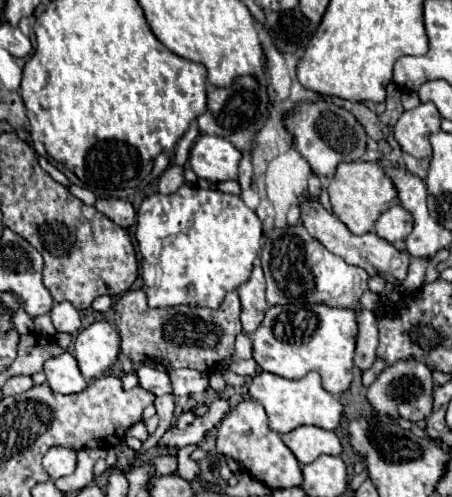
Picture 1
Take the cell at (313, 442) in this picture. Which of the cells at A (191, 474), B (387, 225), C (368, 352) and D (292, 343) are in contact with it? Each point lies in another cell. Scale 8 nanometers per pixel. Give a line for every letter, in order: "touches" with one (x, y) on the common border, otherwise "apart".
A: apart
B: apart
C: apart
D: apart

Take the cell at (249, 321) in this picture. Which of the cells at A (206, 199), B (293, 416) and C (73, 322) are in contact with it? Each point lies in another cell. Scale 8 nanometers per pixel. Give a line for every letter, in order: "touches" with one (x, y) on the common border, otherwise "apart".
A: touches (246, 280)
B: apart
C: apart

